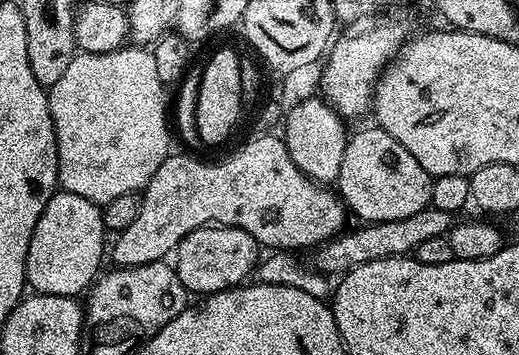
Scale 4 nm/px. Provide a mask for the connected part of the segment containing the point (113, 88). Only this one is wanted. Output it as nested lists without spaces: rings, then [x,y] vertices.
[[[125,45],[118,51],[110,53],[86,53],[80,51],[70,61],[70,66],[66,68],[66,73],[54,81],[54,85],[47,88],[48,104],[50,105],[50,117],[54,121],[54,133],[56,134],[56,144],[58,145],[58,177],[59,186],[70,193],[78,193],[78,197],[86,197],[92,203],[103,205],[114,201],[114,197],[122,197],[122,193],[140,193],[158,173],[158,165],[166,161],[170,154],[168,148],[168,99],[164,96],[166,85],[158,77],[158,68],[154,65],[154,57],[151,50],[140,45]]]

